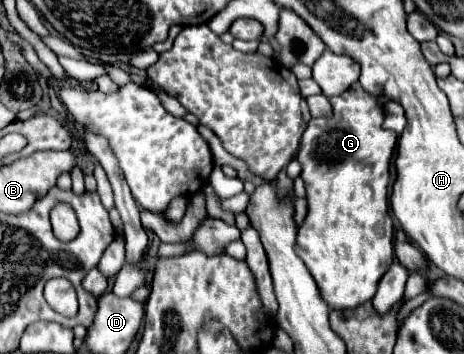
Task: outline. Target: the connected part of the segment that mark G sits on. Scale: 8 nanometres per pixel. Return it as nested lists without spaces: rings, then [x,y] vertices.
[[[355,82],[343,94],[331,98],[333,120],[311,120],[303,132],[299,162],[303,164],[301,178],[307,186],[309,212],[299,228],[295,252],[305,262],[311,272],[321,298],[333,310],[355,308],[359,302],[367,302],[375,296],[377,282],[387,272],[393,254],[393,220],[387,206],[387,186],[389,186],[389,160],[397,144],[397,134],[383,128],[385,108],[379,96],[369,94]]]

